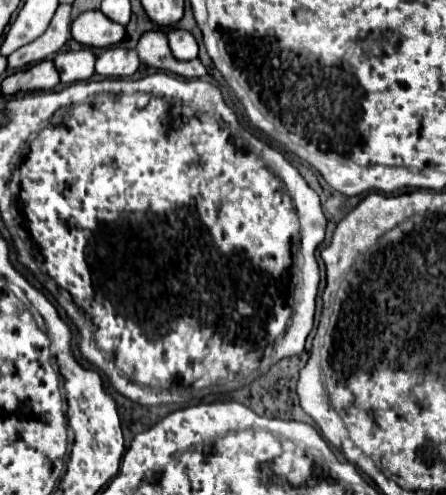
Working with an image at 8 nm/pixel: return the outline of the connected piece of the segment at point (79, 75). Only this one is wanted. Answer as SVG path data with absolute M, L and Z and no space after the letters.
M88 49L66 51L54 57L54 65L60 71L60 81L70 85L76 81L88 81L94 75L96 57Z

